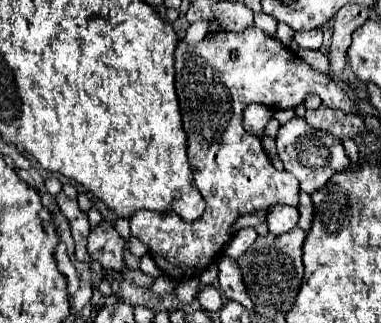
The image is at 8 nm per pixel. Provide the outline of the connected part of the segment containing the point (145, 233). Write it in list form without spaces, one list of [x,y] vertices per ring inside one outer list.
[[[248,27],[240,33],[222,33],[222,31],[208,33],[196,45],[188,45],[186,41],[180,41],[174,53],[174,61],[176,61],[176,95],[180,99],[184,131],[188,133],[188,159],[194,173],[194,183],[206,201],[206,211],[202,219],[194,223],[186,223],[178,219],[178,215],[174,213],[160,215],[156,211],[136,211],[136,215],[132,215],[130,219],[130,229],[132,229],[132,237],[138,237],[142,243],[148,245],[150,255],[162,273],[166,273],[170,279],[184,281],[200,275],[218,257],[218,253],[222,253],[222,249],[230,239],[232,225],[240,215],[268,211],[276,203],[284,203],[292,207],[298,205],[298,193],[300,193],[298,179],[294,179],[294,175],[290,175],[288,171],[274,169],[266,151],[262,149],[260,137],[252,137],[242,129],[244,107],[256,101],[272,109],[292,109],[304,103],[304,97],[310,91],[320,95],[320,99],[328,107],[338,107],[350,113],[354,113],[356,107],[354,101],[348,99],[348,95],[344,95],[338,83],[334,83],[328,75],[310,69],[310,65],[304,63],[300,57],[296,57],[286,45],[282,45],[274,37],[268,37],[258,27]]]

